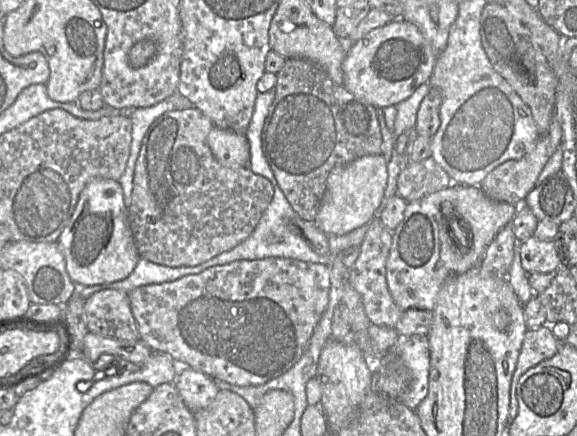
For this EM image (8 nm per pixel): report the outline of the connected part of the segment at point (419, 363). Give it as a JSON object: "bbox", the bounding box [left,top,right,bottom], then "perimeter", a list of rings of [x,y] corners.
{"bbox":[393,334,430,410],"perimeter":[[[398,334],[398,341],[393,350],[401,358],[412,376],[410,388],[399,400],[415,410],[428,394],[430,370],[428,335],[400,336]]]}

